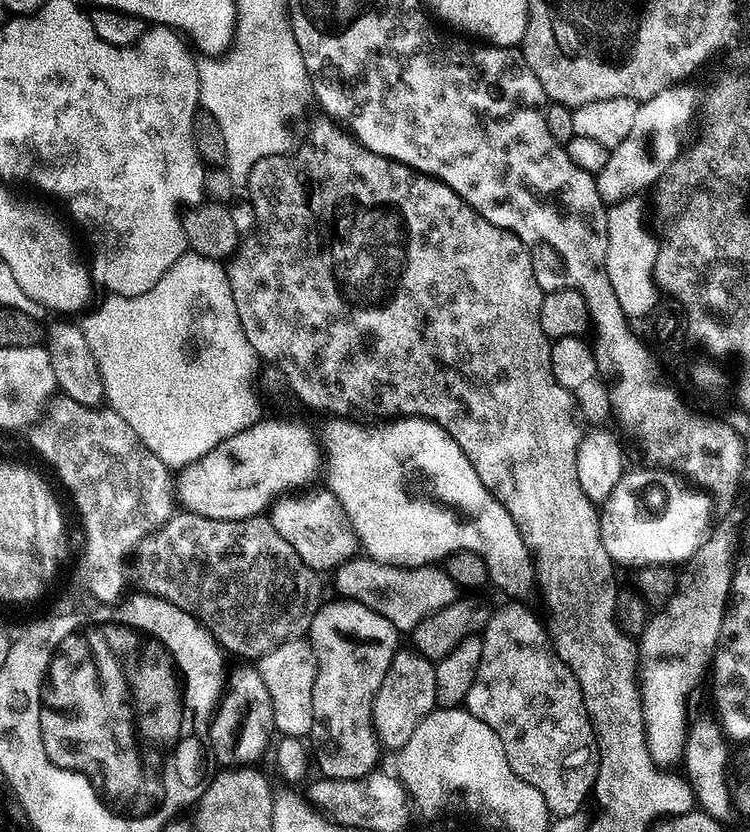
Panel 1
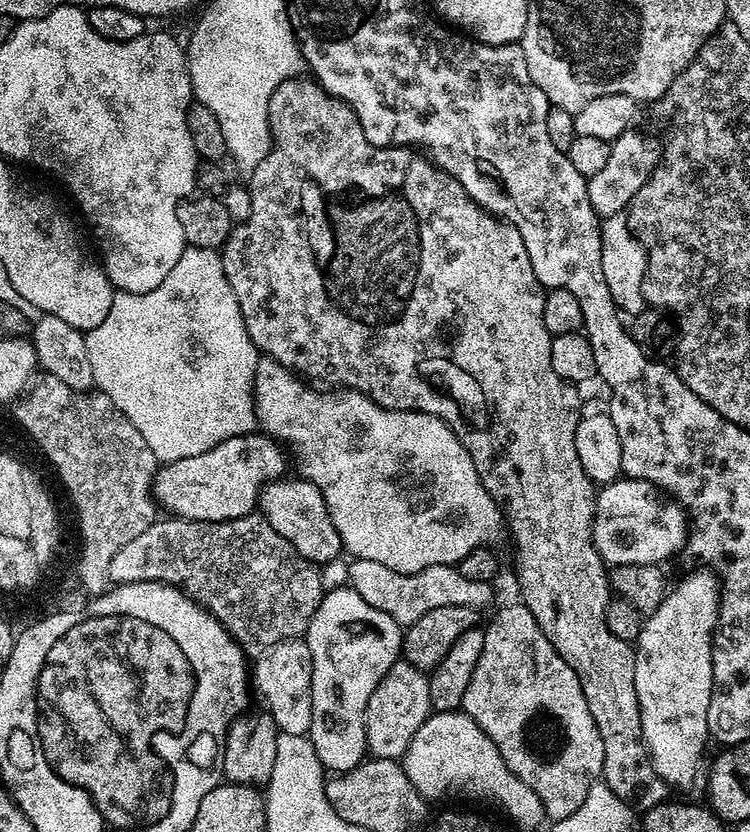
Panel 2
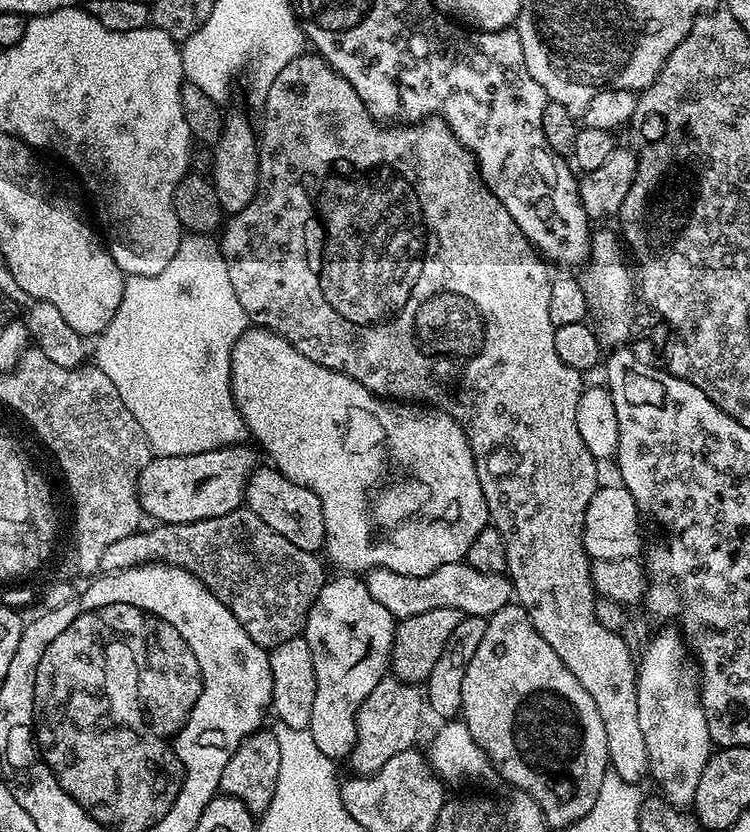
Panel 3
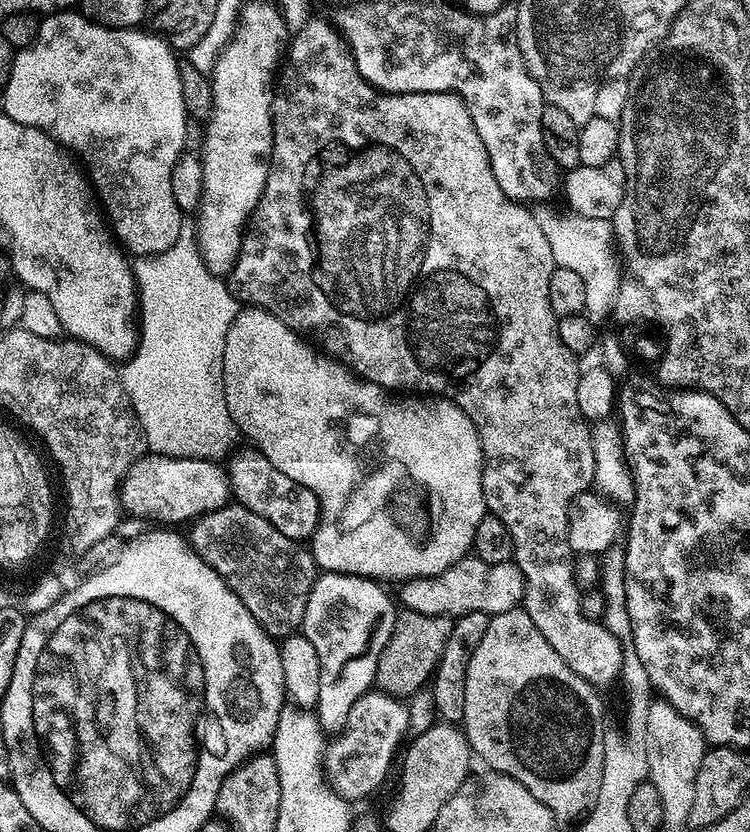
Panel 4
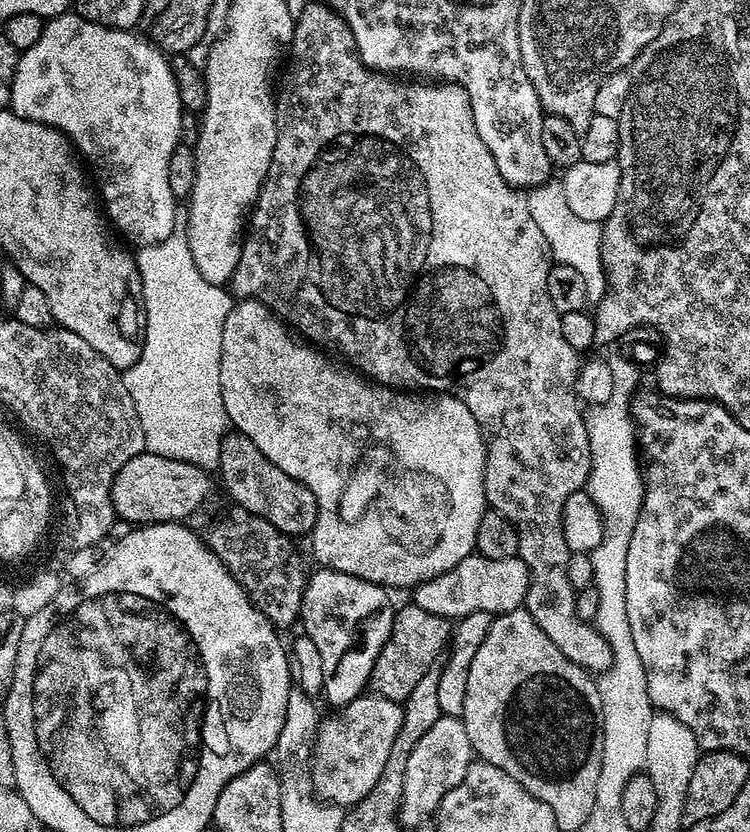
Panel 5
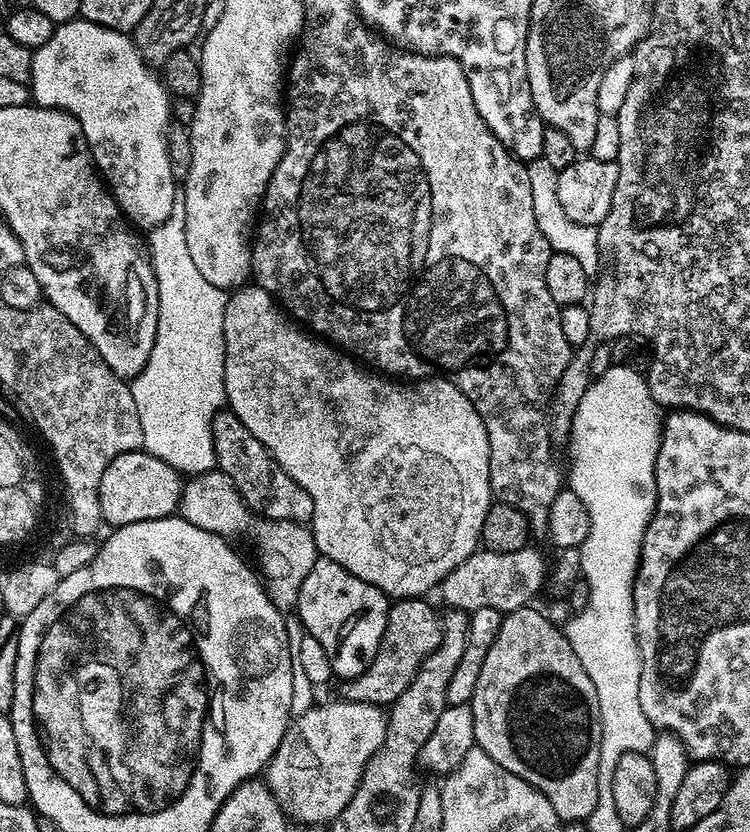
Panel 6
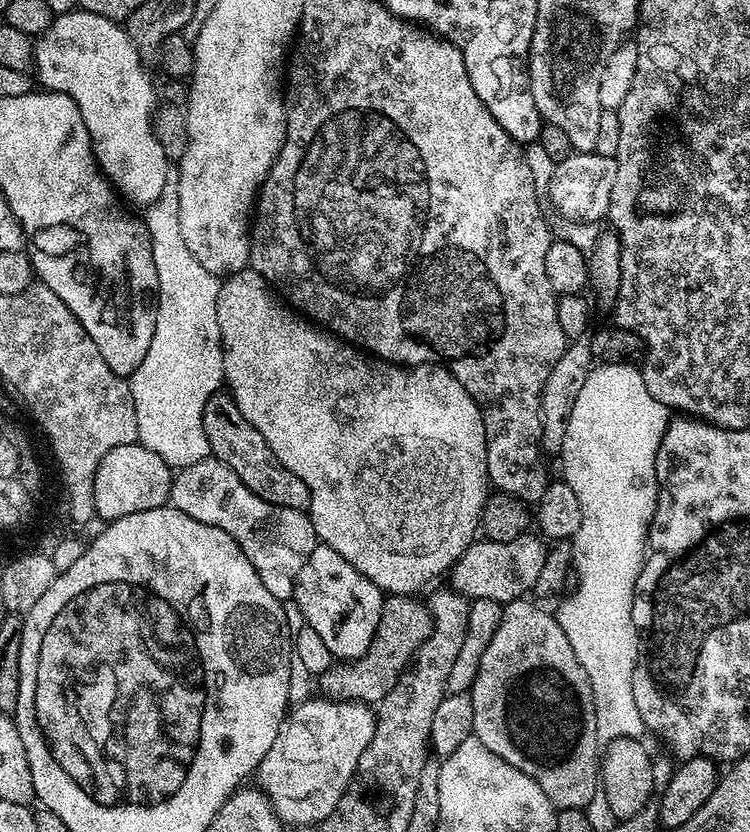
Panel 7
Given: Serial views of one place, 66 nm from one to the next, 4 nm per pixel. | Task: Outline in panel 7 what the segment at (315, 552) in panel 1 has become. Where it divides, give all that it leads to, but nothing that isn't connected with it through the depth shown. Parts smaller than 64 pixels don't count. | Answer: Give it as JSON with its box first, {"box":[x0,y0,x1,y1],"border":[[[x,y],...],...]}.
{"box":[204,390,312,509],"border":[[[221,390],[206,402],[204,411],[204,433],[208,439],[209,453],[225,466],[229,467],[242,482],[266,502],[275,507],[307,509],[312,503],[312,492],[270,450],[266,438],[254,430],[251,422],[238,410],[235,400],[227,391]]]}

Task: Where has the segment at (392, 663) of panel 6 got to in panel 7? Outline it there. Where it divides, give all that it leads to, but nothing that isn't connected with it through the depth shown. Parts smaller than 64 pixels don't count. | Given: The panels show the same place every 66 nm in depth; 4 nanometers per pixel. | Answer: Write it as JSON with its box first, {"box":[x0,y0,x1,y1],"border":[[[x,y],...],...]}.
{"box":[318,595,432,705],"border":[[[389,595],[384,602],[384,613],[380,616],[376,637],[372,646],[364,656],[345,663],[343,666],[333,666],[322,673],[318,684],[325,697],[337,702],[353,704],[379,705],[381,700],[390,694],[392,687],[400,681],[410,661],[422,642],[432,633],[432,615],[428,613],[427,603],[415,595]]]}

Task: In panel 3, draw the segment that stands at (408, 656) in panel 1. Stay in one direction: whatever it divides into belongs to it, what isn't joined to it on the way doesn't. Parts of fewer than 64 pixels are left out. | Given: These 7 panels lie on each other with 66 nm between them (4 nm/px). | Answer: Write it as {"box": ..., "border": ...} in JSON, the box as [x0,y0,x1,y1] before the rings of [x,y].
{"box":[346,678,426,776],"border":[[[385,678],[370,690],[366,702],[358,710],[356,719],[356,744],[346,757],[352,763],[352,772],[358,776],[370,776],[381,770],[394,754],[413,747],[420,732],[420,719],[426,716],[426,700],[421,689],[395,678]]]}

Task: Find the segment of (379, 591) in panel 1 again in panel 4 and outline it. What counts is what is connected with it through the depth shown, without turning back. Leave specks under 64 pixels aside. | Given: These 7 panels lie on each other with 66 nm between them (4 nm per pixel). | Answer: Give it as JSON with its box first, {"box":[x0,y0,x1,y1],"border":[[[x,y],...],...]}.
{"box":[399,554,524,617],"border":[[[474,554],[454,562],[437,576],[415,576],[399,585],[400,600],[407,611],[431,616],[457,617],[467,612],[487,612],[489,617],[521,607],[524,599],[524,575],[514,562],[487,564]]]}

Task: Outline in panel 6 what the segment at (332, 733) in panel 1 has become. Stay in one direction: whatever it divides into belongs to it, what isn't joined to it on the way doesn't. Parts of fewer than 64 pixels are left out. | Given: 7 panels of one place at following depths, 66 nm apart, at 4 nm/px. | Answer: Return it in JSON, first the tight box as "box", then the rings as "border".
{"box":[295,558,389,682],"border":[[[318,558],[301,584],[295,611],[300,612],[303,631],[322,642],[326,658],[332,663],[332,675],[340,682],[361,676],[382,642],[388,621],[389,597],[382,590],[354,578],[338,562]]]}

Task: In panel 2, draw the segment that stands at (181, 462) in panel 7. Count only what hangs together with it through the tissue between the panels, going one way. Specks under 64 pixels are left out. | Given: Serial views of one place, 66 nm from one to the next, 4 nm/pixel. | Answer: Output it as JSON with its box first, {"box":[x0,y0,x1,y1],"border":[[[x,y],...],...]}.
{"box":[84,247,258,462],"border":[[[185,247],[182,258],[178,258],[178,262],[174,262],[174,270],[170,270],[170,274],[166,274],[166,278],[162,282],[162,286],[158,286],[149,292],[142,294],[134,294],[133,292],[117,291],[112,298],[110,312],[106,314],[106,318],[102,318],[102,322],[98,322],[98,326],[94,326],[89,332],[84,333],[87,357],[90,358],[90,367],[93,371],[93,382],[99,391],[106,394],[106,398],[110,398],[110,402],[114,402],[114,406],[118,406],[118,410],[122,410],[122,414],[134,426],[134,430],[138,430],[138,434],[142,434],[142,438],[146,438],[146,446],[150,446],[150,450],[154,450],[157,461],[167,462],[169,460],[177,460],[178,458],[194,458],[194,454],[202,454],[206,450],[210,450],[214,446],[218,446],[218,442],[222,442],[226,438],[234,438],[235,436],[246,436],[250,432],[257,431],[256,423],[256,407],[252,404],[252,374],[256,370],[256,361],[258,359],[258,349],[256,344],[250,338],[250,334],[246,330],[246,322],[242,318],[242,310],[238,310],[238,298],[234,298],[234,290],[230,290],[230,282],[226,282],[226,274],[222,270],[222,258],[220,252],[215,248],[193,248]]]}

